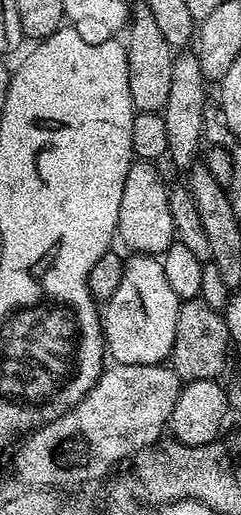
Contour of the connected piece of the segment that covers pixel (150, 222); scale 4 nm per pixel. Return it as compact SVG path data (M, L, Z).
M135 160L128 171L128 179L124 179L124 195L120 195L120 211L118 212L117 236L128 248L134 249L138 255L161 255L168 251L168 247L174 244L174 228L172 227L172 211L168 207L170 189L162 182L162 173L159 166L153 161Z

